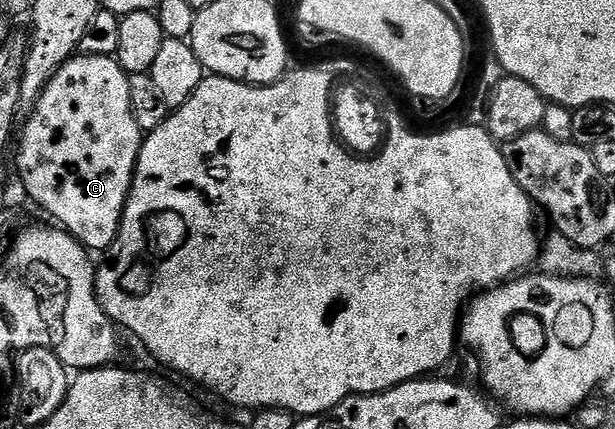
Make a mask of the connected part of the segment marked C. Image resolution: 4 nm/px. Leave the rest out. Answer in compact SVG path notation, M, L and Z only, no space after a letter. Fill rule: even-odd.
M77 54L62 65L62 69L58 69L58 73L54 73L54 77L50 81L50 85L46 85L46 89L42 93L42 97L38 97L36 106L27 112L28 120L24 123L24 129L19 130L18 142L16 147L16 171L20 174L20 183L24 186L24 191L45 211L48 215L53 215L55 222L59 224L63 230L69 235L75 237L83 247L87 247L89 252L99 253L107 252L108 248L116 239L116 234L120 232L120 222L124 216L124 206L128 200L128 194L132 188L132 178L136 172L136 162L138 161L138 153L142 142L142 133L138 129L138 121L134 121L134 113L130 105L130 81L128 80L128 72L123 71L116 62L115 58L107 55L85 55Z

